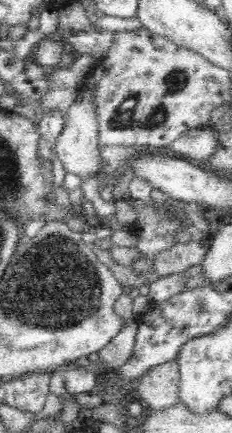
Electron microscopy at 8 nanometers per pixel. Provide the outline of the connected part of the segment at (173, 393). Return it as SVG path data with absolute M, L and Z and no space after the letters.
M179 356L154 365L139 378L141 402L148 404L152 411L163 410L180 402L178 360Z

